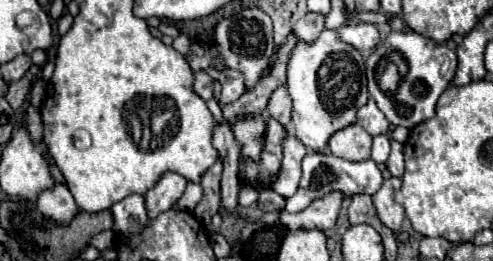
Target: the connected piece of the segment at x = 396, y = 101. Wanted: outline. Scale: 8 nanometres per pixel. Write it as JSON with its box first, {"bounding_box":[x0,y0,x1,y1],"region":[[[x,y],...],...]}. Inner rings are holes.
{"bounding_box":[366,31,457,129],"region":[[[390,31],[384,39],[384,43],[380,43],[374,53],[370,55],[368,63],[366,63],[366,71],[368,71],[368,91],[370,91],[370,97],[376,101],[378,109],[386,115],[386,119],[392,123],[392,125],[402,125],[402,127],[408,127],[412,129],[414,125],[430,119],[434,115],[434,107],[436,107],[436,101],[438,97],[442,95],[442,91],[448,87],[455,75],[457,69],[457,55],[446,45],[436,45],[432,43],[428,37],[424,35],[418,35],[414,31]],[[390,49],[396,49],[404,55],[404,59],[408,61],[408,73],[406,77],[402,79],[402,83],[398,85],[398,89],[394,93],[386,93],[378,87],[378,83],[374,81],[374,69],[376,69],[376,63],[390,51]]]}

